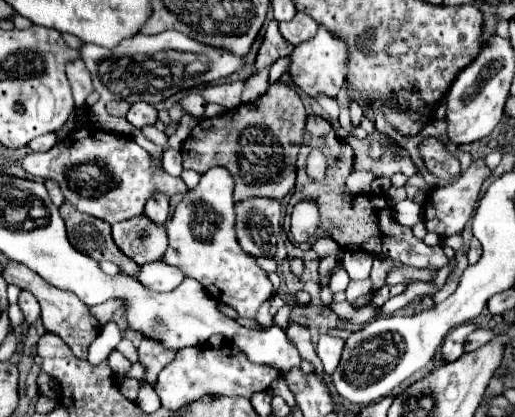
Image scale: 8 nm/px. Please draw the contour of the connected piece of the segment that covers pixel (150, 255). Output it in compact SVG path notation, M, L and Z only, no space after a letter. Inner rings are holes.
M143 215L123 223L113 223L113 239L137 265L159 261L167 249L165 229L149 223Z

